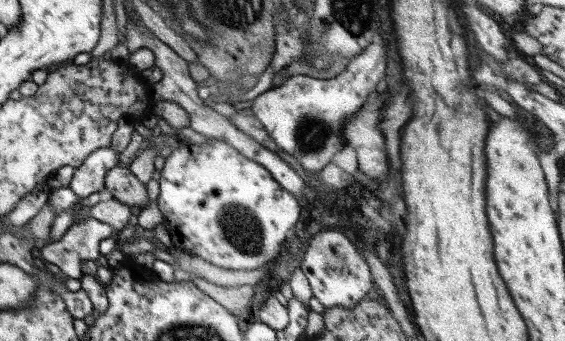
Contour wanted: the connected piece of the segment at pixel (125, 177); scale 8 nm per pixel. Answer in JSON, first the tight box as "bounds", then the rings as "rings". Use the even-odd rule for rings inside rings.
{"bounds":[105,167,151,209],"rings":[[[113,167],[105,175],[105,195],[111,195],[117,203],[125,205],[127,209],[145,209],[151,205],[149,193],[141,181],[137,181],[135,175],[131,175],[129,169]]]}

